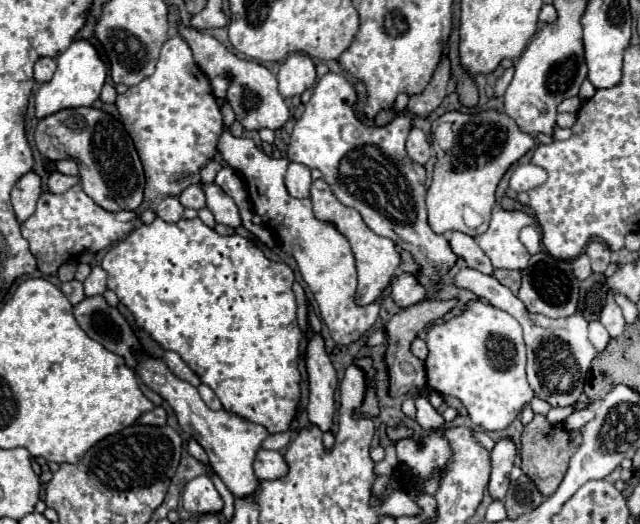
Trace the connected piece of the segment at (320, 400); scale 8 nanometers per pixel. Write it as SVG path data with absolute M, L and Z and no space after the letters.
M314 332L306 348L306 370L310 378L308 418L322 432L332 428L334 418L334 390L338 386L336 370L324 350L322 334Z

